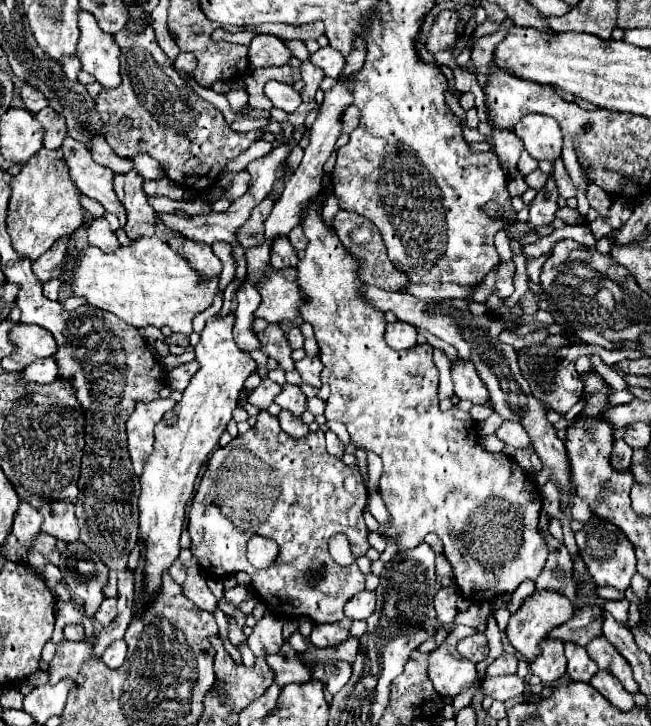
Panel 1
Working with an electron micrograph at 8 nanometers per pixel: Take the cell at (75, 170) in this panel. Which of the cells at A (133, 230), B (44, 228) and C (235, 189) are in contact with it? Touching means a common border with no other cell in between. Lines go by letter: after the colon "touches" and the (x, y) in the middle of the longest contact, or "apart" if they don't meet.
A: touches (119, 201)
B: touches (68, 171)
C: apart

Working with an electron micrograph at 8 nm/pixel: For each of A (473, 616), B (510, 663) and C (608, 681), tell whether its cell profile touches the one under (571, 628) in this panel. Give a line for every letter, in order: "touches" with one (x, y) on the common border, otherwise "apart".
A: apart
B: apart
C: apart

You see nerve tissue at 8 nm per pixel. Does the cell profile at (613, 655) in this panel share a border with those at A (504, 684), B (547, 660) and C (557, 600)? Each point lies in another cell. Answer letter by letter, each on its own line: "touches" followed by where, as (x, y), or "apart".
A: apart
B: apart
C: apart

